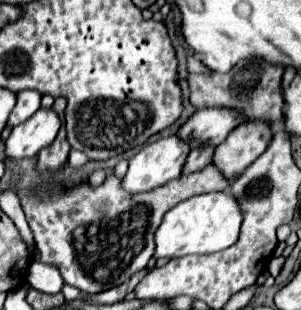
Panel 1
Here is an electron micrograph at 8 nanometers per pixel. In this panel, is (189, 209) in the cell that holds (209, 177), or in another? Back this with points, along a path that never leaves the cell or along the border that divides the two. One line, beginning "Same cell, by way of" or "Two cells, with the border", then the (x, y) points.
Two cells, with the border (153, 256), (155, 252), (154, 238), (156, 230), (170, 208), (198, 194), (227, 191)

